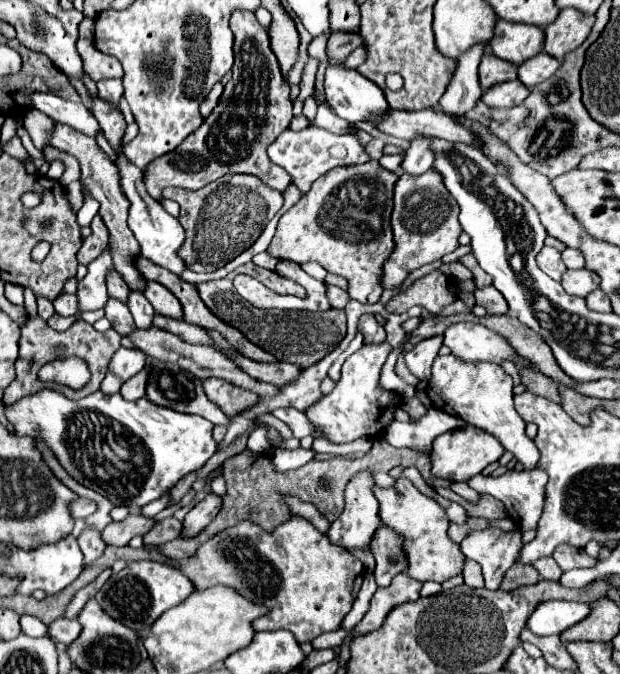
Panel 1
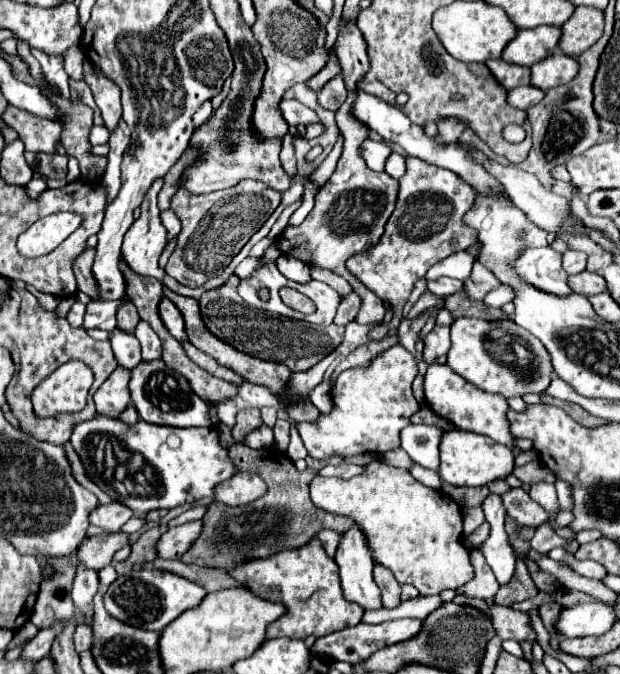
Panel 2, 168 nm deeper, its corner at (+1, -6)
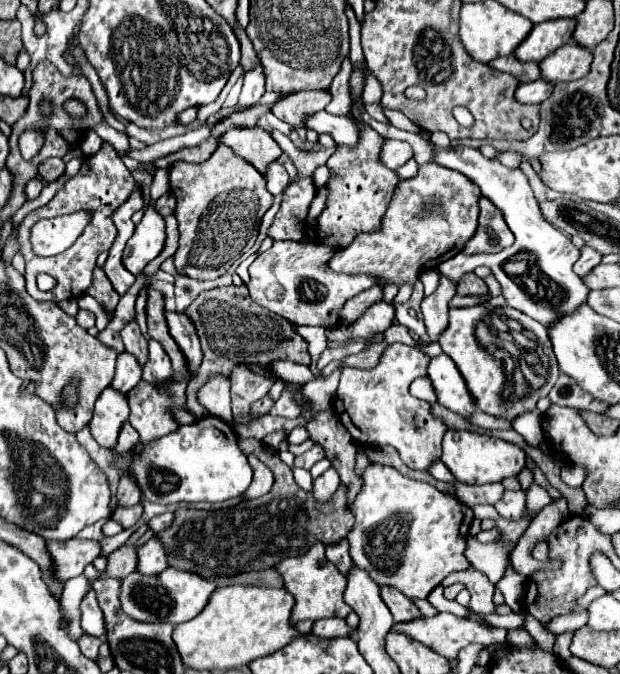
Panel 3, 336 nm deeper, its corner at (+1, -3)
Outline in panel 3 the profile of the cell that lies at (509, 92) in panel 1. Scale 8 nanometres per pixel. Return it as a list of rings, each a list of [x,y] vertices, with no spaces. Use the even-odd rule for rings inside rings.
[[[536,79],[532,83],[524,83],[516,89],[516,99],[520,103],[542,103],[544,99],[548,99],[548,95],[552,95],[554,85],[546,79]]]

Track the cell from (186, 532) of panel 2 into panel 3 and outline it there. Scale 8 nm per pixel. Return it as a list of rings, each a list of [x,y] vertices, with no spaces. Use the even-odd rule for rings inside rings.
[[[152,537],[144,547],[138,549],[138,573],[144,575],[158,575],[160,571],[164,571],[168,567],[166,561],[166,551],[160,545],[160,541],[156,537]]]

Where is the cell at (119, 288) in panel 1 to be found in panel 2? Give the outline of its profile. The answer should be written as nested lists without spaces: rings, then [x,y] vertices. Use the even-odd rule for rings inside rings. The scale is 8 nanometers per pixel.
[[[124,300],[118,308],[116,320],[118,320],[118,328],[122,328],[126,332],[132,332],[136,328],[136,322],[140,320],[140,316],[136,312],[136,306],[130,300]]]

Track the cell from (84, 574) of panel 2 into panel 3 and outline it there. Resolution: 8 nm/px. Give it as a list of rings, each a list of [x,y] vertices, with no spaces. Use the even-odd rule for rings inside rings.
[[[90,591],[84,599],[82,599],[82,629],[86,635],[90,637],[100,637],[104,639],[106,637],[106,625],[104,625],[104,615],[98,607],[98,601],[96,601],[96,595],[94,591]]]

